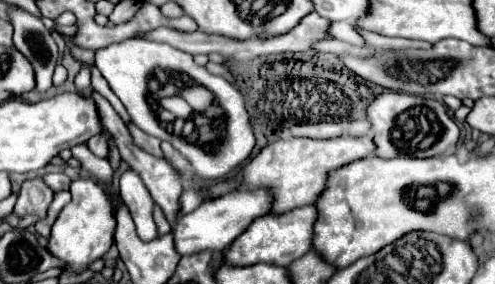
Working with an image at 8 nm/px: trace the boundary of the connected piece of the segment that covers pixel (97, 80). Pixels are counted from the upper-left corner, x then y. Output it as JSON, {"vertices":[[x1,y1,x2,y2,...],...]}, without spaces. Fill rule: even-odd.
{"vertices":[[90,63,88,67,90,67,90,73,92,73,92,87,94,87,98,93,102,93,102,95,112,103,112,107,118,111,118,115,120,115,124,121,130,121,130,117,128,117,128,113,126,113,122,101,114,95,114,91,110,89,110,85,108,85,106,79,102,77,102,73,98,73,98,67,96,67,94,63]]}

